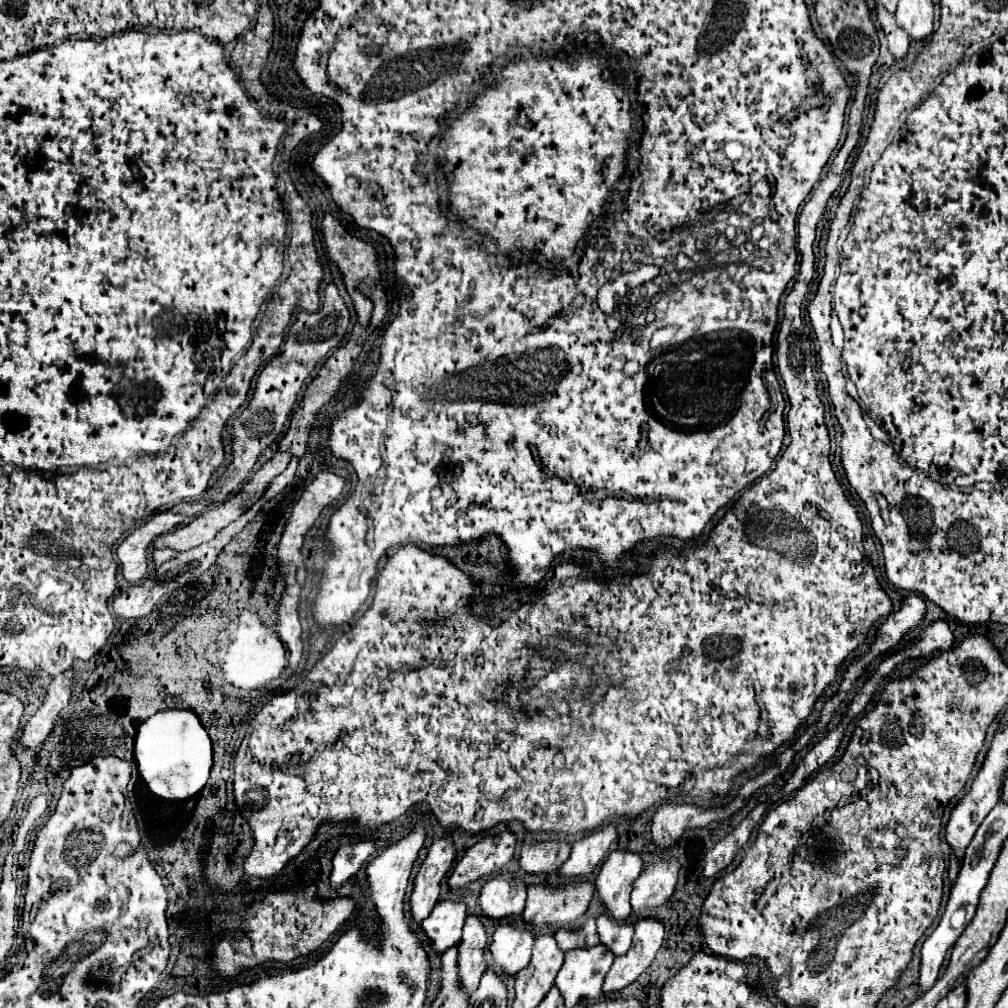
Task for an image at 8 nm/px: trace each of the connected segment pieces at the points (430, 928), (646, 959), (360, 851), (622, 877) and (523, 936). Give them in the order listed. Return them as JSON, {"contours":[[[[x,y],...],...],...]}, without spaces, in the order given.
{"contours":[[[[440,900],[432,914],[422,920],[422,928],[432,942],[432,950],[446,952],[452,944],[458,944],[464,920],[466,920],[464,900]]],[[[648,916],[636,922],[632,948],[624,956],[616,956],[608,976],[604,980],[604,992],[616,992],[634,982],[654,960],[664,940],[664,924],[656,916]]],[[[362,840],[356,844],[348,844],[348,846],[340,846],[332,864],[332,874],[330,874],[330,882],[334,888],[338,888],[344,880],[348,880],[350,876],[354,876],[362,864],[376,852],[374,842],[370,840]]],[[[614,850],[602,864],[596,876],[596,888],[602,902],[608,908],[608,916],[614,922],[624,922],[630,914],[630,892],[632,884],[642,872],[644,862],[638,852]]],[[[502,922],[496,926],[492,936],[492,958],[508,974],[520,972],[530,962],[534,946],[534,932],[526,926],[514,926],[512,922]]]]}

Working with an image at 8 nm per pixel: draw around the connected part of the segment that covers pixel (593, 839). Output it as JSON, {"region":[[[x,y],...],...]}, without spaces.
{"region":[[[606,824],[602,830],[596,830],[582,840],[574,842],[570,858],[562,864],[560,874],[564,878],[572,876],[592,876],[596,866],[604,860],[610,844],[616,838],[616,824]]]}

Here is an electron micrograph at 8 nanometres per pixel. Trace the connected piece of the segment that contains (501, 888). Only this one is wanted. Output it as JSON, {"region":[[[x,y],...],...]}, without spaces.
{"region":[[[512,874],[492,876],[480,894],[482,914],[490,920],[500,920],[506,914],[522,914],[526,904],[526,884]]]}

